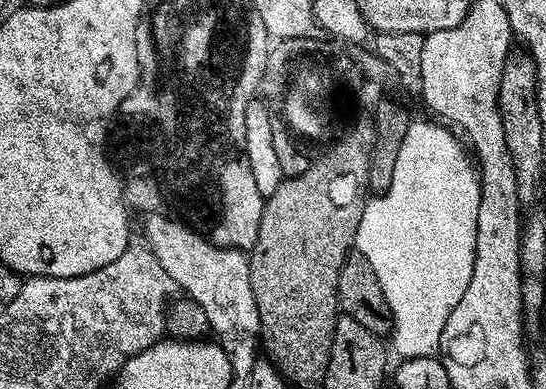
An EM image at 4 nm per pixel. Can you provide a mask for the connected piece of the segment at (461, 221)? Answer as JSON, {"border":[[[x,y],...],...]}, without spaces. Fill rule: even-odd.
{"border":[[[425,119],[410,122],[407,137],[403,137],[403,145],[399,145],[395,177],[391,177],[387,193],[374,194],[366,202],[355,244],[356,254],[367,257],[371,269],[375,269],[375,277],[379,277],[391,316],[391,340],[401,359],[433,357],[440,352],[447,315],[459,305],[459,297],[463,297],[475,265],[475,237],[471,233],[477,228],[479,175],[466,148],[463,145],[461,148],[457,141],[458,136],[448,126],[432,122]],[[420,311],[430,311],[438,315],[438,319],[435,323],[417,323],[421,319]]]}

